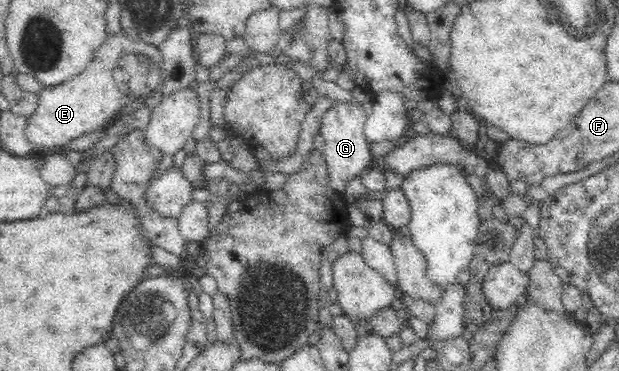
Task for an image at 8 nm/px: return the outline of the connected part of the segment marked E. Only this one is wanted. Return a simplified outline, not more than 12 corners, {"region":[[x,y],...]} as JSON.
{"region":[[106,36],[83,72],[39,94],[34,155],[96,132],[138,97],[119,66],[158,47]]}

